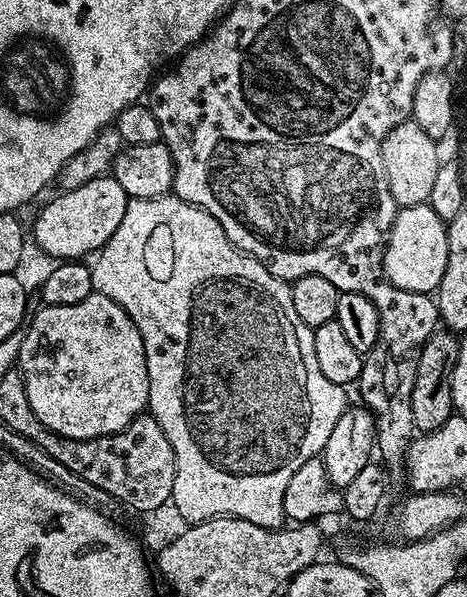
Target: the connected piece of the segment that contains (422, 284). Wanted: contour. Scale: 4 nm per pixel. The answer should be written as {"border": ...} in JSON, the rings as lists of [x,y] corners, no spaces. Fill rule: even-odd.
{"border":[[[430,202],[412,207],[399,207],[391,230],[387,233],[387,245],[383,252],[383,272],[393,285],[406,291],[431,295],[438,292],[441,277],[445,277],[445,263],[449,261],[447,223],[437,217]]]}

